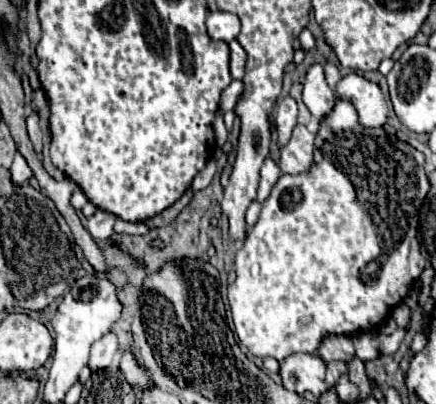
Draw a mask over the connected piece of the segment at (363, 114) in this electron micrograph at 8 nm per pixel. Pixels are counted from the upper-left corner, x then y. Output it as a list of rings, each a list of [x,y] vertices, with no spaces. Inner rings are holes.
[[[355,72],[343,76],[335,86],[335,94],[355,106],[361,126],[379,128],[387,122],[387,104],[381,88],[363,76]]]

